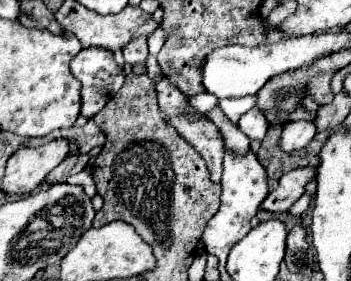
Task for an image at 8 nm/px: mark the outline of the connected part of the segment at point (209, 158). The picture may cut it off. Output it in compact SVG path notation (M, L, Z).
M194 112L190 114L176 114L176 118L164 118L172 128L180 130L180 134L200 152L206 160L206 166L212 174L214 182L220 182L222 176L222 162L224 162L224 138L216 124L204 116Z

